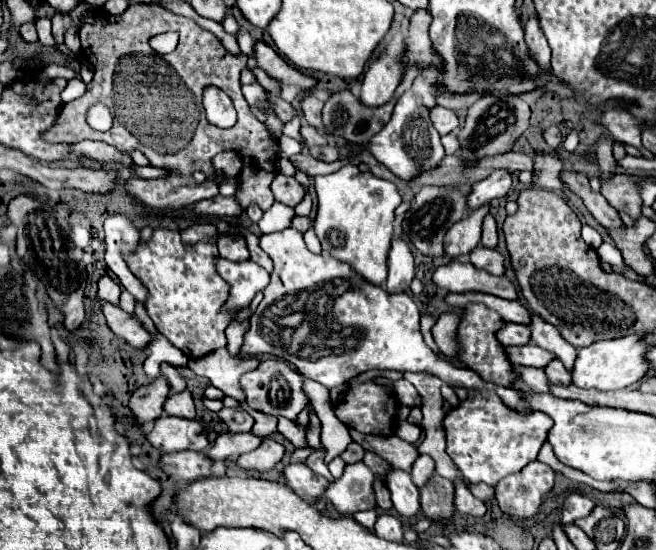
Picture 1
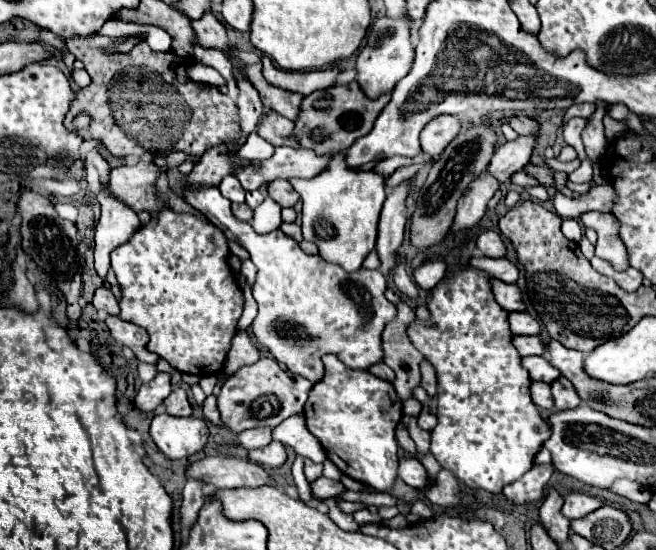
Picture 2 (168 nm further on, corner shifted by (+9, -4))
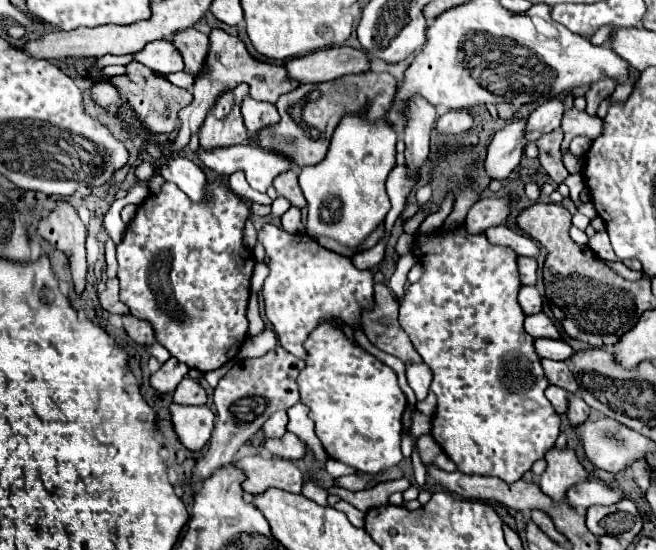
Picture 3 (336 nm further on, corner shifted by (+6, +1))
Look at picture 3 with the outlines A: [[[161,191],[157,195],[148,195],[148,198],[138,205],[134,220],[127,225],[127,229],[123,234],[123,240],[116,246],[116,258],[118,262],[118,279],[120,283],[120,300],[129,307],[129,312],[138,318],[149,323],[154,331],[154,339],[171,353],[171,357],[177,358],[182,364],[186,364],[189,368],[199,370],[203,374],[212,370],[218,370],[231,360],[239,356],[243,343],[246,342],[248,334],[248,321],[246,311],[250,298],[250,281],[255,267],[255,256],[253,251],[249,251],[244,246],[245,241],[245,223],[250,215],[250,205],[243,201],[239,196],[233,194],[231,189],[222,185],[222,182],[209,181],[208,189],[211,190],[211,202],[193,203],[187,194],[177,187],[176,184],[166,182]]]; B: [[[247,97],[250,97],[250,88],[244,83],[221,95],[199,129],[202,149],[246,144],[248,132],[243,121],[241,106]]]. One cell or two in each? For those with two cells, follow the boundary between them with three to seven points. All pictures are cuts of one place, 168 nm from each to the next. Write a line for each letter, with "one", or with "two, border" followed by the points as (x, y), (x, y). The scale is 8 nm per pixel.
A: one
B: one

